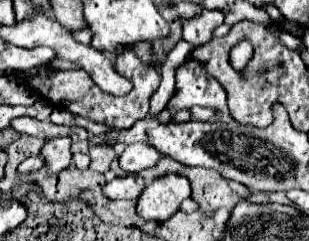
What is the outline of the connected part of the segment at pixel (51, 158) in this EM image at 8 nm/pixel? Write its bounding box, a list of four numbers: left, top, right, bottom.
[42,137,72,173]

